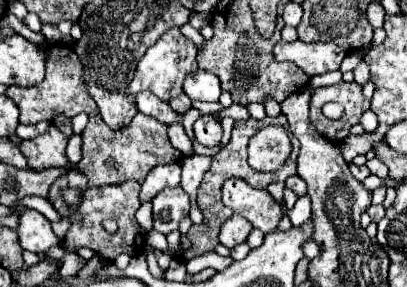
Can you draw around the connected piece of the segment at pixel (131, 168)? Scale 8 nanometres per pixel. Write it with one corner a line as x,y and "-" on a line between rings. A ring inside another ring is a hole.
96,114
88,120
86,128
82,130
82,160
76,164
82,174
88,178
88,186
104,186
104,184
122,184
124,180
136,180
144,182
146,174
158,166
158,164
172,164
180,160
180,152
170,144
168,134
166,134
166,124
144,116
136,114
132,122
122,128
122,130
110,130
102,118
-
112,158
114,166
106,166
106,160

